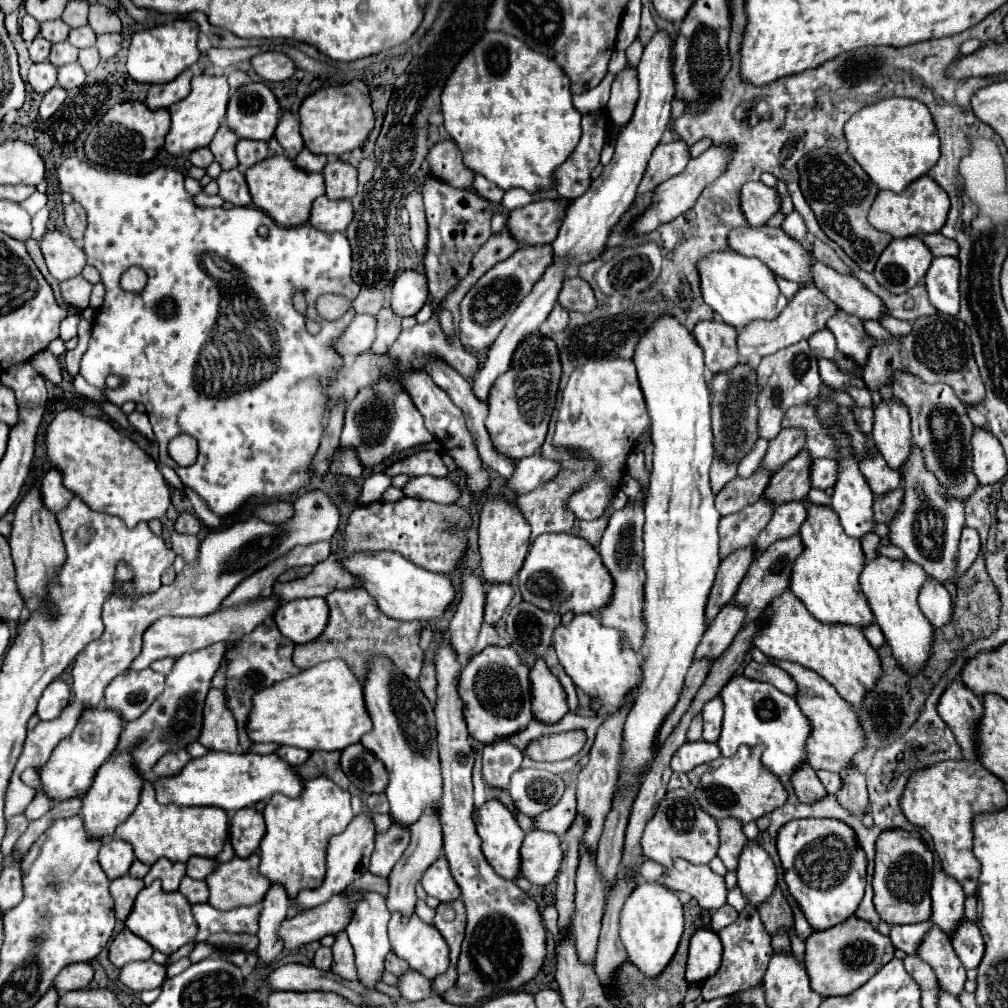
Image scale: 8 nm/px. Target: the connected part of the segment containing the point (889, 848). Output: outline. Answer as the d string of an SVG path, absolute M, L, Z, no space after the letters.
M884 830L876 840L874 856L874 906L884 922L894 924L916 924L930 918L930 888L932 888L932 852L924 844L920 832L906 830Z

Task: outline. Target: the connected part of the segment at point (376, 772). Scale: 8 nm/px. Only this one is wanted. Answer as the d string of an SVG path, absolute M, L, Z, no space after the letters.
M352 744L350 748L344 748L340 756L340 766L356 790L364 794L386 790L388 776L384 764L362 744Z

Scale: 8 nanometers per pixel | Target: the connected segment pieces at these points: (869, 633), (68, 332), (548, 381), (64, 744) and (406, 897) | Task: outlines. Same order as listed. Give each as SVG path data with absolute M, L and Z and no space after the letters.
M876 624L864 628L862 632L864 632L864 636L868 638L868 642L872 644L872 648L880 648L880 646L884 644L884 634L882 634L882 630L880 630Z
M66 316L60 324L60 340L70 340L78 334L78 322L80 322L80 316Z
M530 334L524 338L512 356L510 370L498 376L488 394L486 428L498 452L508 454L512 460L520 460L540 450L556 406L560 376L562 362L556 342L542 334Z
M106 706L86 708L74 732L54 748L50 760L40 768L40 780L42 780L44 794L48 794L54 802L82 796L90 788L100 764L106 760L106 756L114 752L120 732L122 732L122 722L124 722L122 716L116 710L110 710Z
M422 816L422 820L418 820L418 824L414 824L414 828L410 830L410 844L404 850L402 858L398 860L398 864L392 868L388 880L390 880L390 890L386 896L386 906L388 910L394 914L402 914L402 920L408 922L410 916L414 914L414 906L416 906L416 894L414 894L414 886L416 882L422 878L422 872L428 870L428 866L432 862L436 862L442 854L442 828L440 828L440 820L438 816Z

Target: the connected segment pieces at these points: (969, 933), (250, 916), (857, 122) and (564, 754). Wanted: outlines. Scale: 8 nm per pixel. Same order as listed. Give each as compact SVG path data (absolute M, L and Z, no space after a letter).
M964 920L960 926L958 926L958 932L952 940L952 946L960 958L960 962L964 964L966 970L970 968L978 968L978 964L982 962L982 956L984 956L984 938L978 930L976 924L970 924L968 920Z
M194 904L192 914L198 922L196 942L208 940L212 934L228 932L228 934L250 934L258 932L258 916L262 912L262 904L240 906L234 910L216 910L210 904Z
M888 98L864 106L844 126L848 150L880 190L902 192L910 182L928 174L940 158L940 138L926 104L912 98Z
M570 730L562 734L550 734L536 742L532 742L526 748L528 758L542 760L542 762L556 762L576 756L582 746L586 744L586 732L584 730Z

